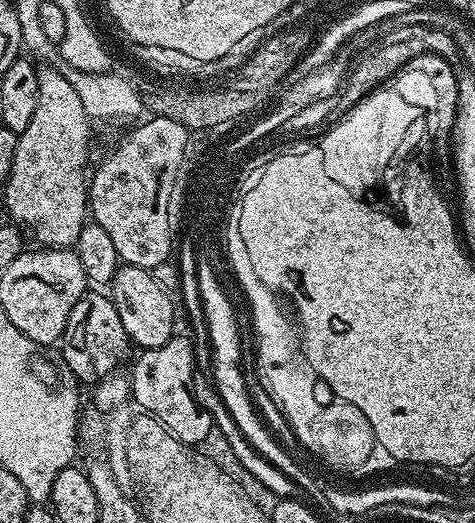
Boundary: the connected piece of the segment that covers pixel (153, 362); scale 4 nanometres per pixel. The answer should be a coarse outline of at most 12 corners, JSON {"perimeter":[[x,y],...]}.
{"perimeter":[[175,336],[129,371],[139,411],[197,447],[214,421],[194,395],[194,346]]}

